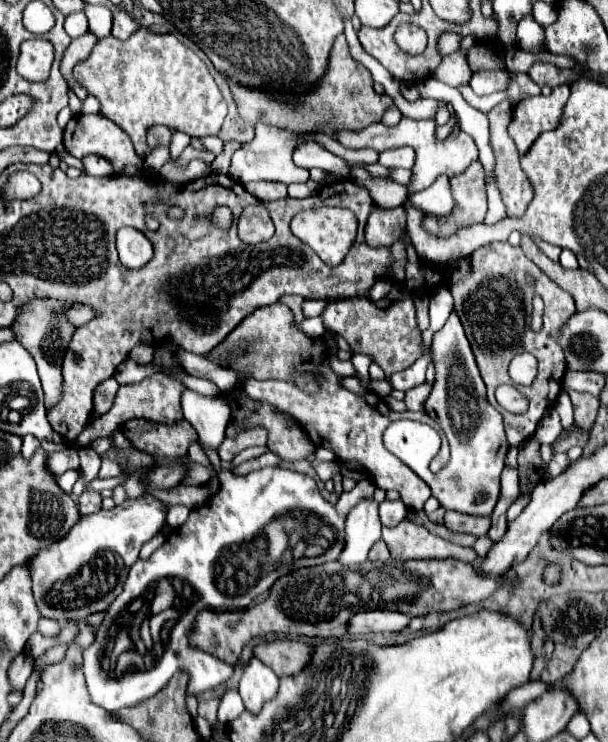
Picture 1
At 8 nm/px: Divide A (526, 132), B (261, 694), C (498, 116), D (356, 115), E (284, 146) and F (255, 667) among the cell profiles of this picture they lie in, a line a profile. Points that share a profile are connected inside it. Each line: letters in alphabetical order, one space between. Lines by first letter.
A
B F
C
D
E

